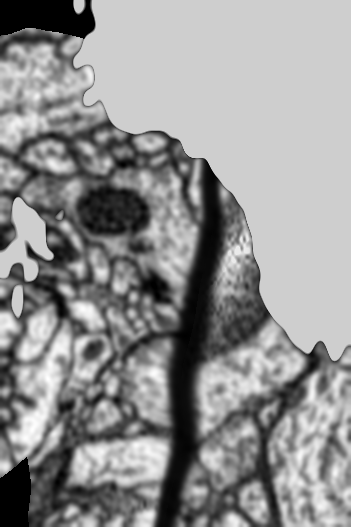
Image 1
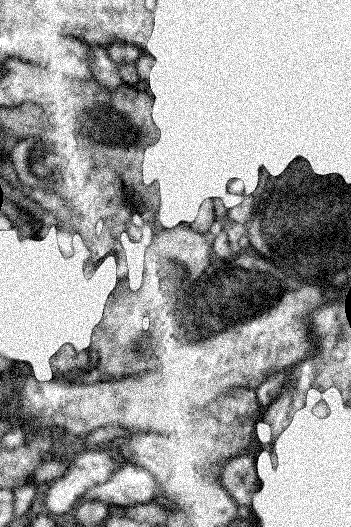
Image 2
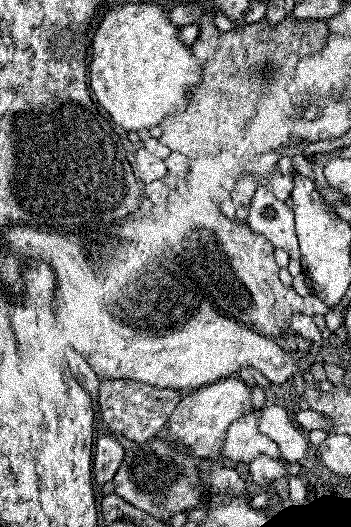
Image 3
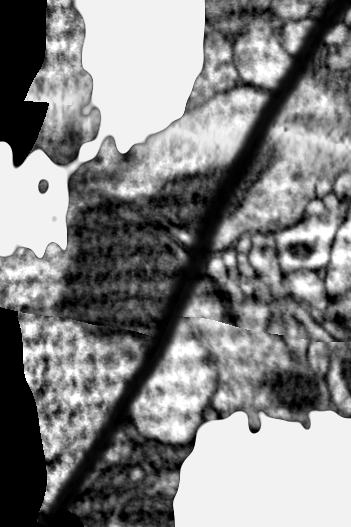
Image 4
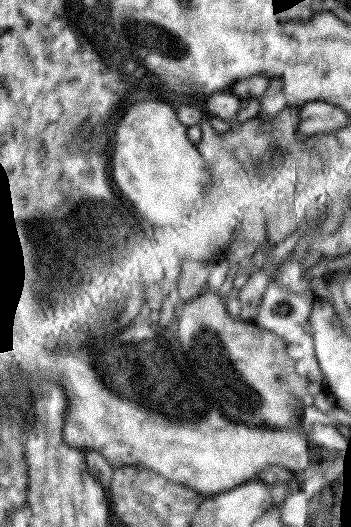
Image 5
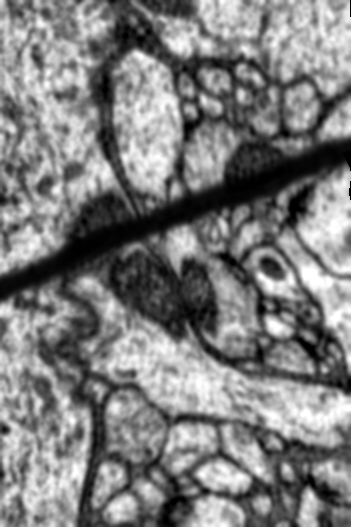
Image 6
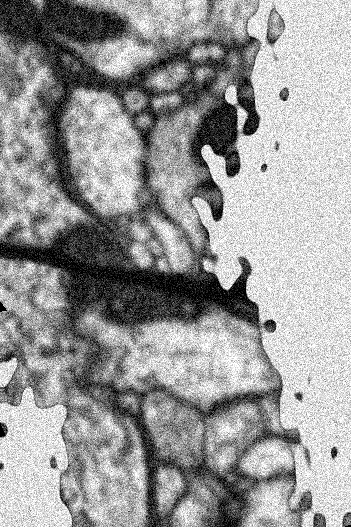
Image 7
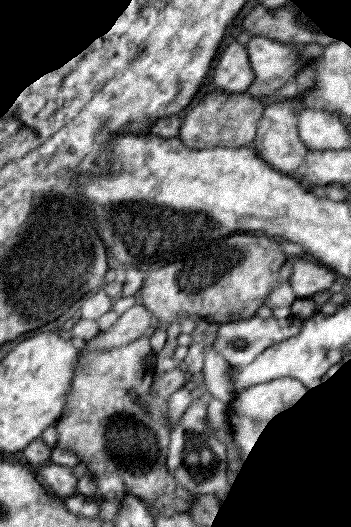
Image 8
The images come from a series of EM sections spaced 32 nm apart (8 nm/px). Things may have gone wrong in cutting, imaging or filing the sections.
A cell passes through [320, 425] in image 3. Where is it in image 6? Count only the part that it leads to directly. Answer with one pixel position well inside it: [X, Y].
[286, 473]

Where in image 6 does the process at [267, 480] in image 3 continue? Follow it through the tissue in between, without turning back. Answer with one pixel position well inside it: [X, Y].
[261, 503]

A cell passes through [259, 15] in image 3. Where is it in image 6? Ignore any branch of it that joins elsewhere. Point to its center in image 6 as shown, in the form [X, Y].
[242, 97]

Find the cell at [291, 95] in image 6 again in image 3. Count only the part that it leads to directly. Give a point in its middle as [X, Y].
[312, 3]

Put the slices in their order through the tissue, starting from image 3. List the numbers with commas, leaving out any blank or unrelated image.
3, 5, 4, 2, 1, 8, 7, 6

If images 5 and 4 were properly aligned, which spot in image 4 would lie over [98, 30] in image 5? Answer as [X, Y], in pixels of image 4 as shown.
[95, 504]

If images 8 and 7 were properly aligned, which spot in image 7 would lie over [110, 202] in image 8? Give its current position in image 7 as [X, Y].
[99, 317]

